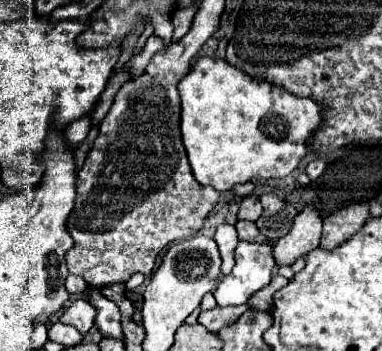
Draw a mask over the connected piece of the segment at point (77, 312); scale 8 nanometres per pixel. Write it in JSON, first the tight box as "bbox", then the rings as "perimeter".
{"bbox":[60,299,96,335],"perimeter":[[[88,299],[72,301],[72,305],[68,309],[64,309],[64,313],[60,317],[62,323],[76,327],[82,335],[94,327],[94,319],[96,319],[96,309],[90,305]]]}

